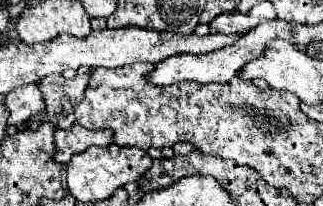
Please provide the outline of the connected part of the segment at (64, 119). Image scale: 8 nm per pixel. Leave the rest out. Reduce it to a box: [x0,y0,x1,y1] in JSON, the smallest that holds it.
[26,73,88,131]

